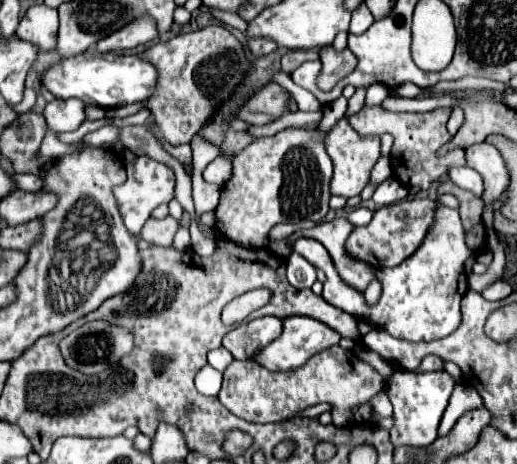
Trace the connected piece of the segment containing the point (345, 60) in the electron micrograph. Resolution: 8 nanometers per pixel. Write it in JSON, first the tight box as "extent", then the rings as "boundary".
{"extent":[317,45,355,91],"boundary":[[[325,45],[319,49],[321,59],[321,73],[317,77],[317,87],[321,91],[331,91],[337,81],[341,81],[345,75],[349,75],[355,69],[355,55],[349,49],[337,51],[333,45]]]}

